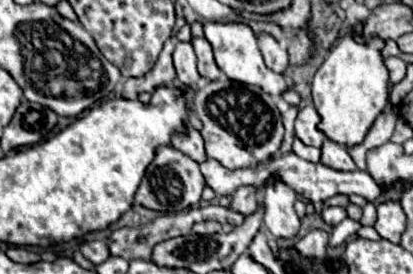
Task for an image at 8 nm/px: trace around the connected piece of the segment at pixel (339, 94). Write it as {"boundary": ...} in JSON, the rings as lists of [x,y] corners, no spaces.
{"boundary":[[[358,21],[346,35],[338,39],[338,43],[330,49],[328,57],[316,71],[312,83],[314,105],[322,117],[318,127],[326,133],[328,139],[346,147],[360,143],[372,127],[374,119],[388,105],[390,73],[382,57],[384,41],[380,37],[364,37],[364,43],[358,43],[354,35],[362,37],[362,27],[364,21]]]}

